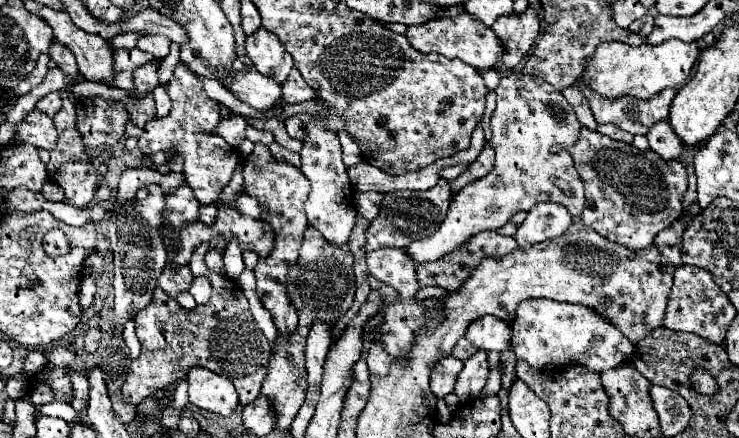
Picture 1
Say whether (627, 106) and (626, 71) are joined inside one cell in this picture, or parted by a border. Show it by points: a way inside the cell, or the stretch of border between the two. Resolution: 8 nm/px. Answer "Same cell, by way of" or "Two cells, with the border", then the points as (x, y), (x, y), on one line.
Two cells, with the border (587, 87), (594, 95), (600, 96), (603, 100), (620, 100), (625, 96), (632, 96), (637, 98), (637, 100), (651, 100), (658, 93), (667, 89)

